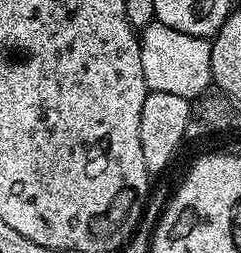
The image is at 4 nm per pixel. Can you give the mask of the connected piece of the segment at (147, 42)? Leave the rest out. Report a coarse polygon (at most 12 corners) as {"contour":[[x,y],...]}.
{"contour":[[141,28],[147,91],[191,101],[212,83],[209,38]]}

